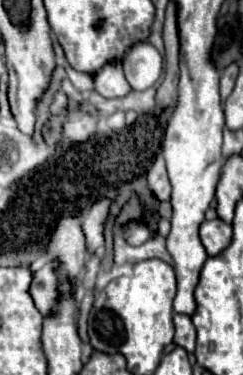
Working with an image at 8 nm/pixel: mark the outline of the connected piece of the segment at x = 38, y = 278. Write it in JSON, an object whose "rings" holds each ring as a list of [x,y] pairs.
{"rings":[[[49,260],[41,270],[33,272],[31,282],[31,296],[35,300],[35,306],[43,316],[47,316],[57,302],[57,276],[55,276],[55,260]]]}

